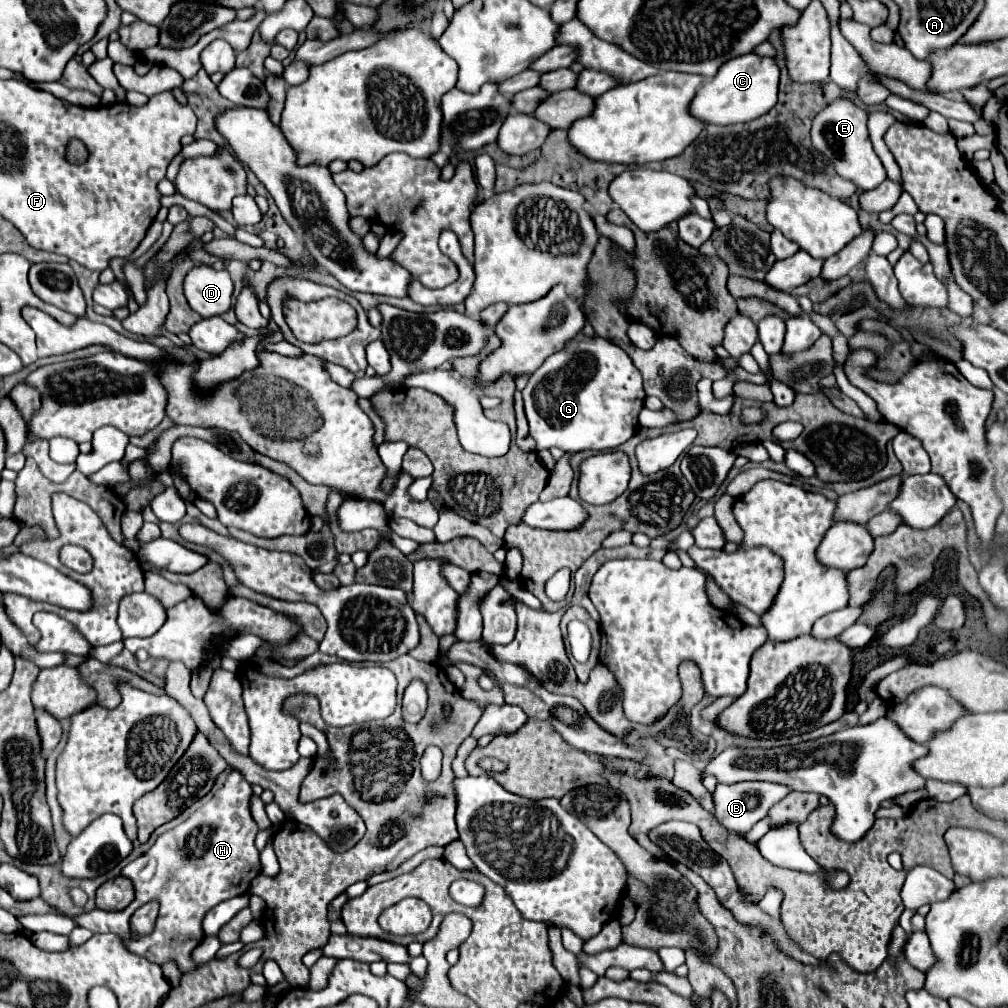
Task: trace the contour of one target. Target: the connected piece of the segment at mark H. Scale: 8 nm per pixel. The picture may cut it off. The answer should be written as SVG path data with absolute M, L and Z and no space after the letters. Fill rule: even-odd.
M232 767L226 783L210 797L210 801L196 809L184 823L160 835L144 855L122 869L122 875L132 881L136 891L136 899L126 909L116 913L94 909L78 915L74 921L92 933L118 935L124 947L152 963L174 959L182 973L194 969L190 953L202 941L202 919L208 909L220 901L248 893L250 881L260 873L260 853L254 847L260 829L248 811L250 795L250 783L236 767ZM152 899L160 901L156 927L148 935L136 935L130 927L130 917L138 907Z

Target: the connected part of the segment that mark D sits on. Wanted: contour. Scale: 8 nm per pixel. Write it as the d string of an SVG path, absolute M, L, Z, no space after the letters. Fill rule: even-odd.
M208 265L192 267L184 279L184 297L188 305L204 319L222 315L232 305L232 279L226 269L216 271Z

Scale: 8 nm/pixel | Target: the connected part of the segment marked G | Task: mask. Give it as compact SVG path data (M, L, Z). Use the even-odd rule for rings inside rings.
M576 335L566 347L566 351L558 351L550 355L542 367L538 367L528 379L524 395L524 409L530 423L530 435L536 441L536 449L552 449L558 447L562 451L608 451L616 449L616 445L626 443L638 431L638 415L644 407L644 389L642 375L634 367L632 359L618 345L604 341L602 337L584 337Z

